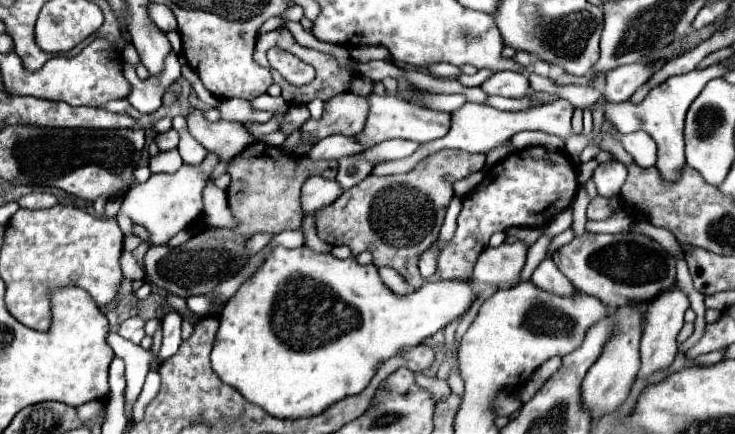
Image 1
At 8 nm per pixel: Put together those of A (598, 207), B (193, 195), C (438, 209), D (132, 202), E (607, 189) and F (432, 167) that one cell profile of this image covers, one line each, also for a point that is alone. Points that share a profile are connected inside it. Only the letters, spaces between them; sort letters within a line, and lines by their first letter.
A
B D
C F
E

